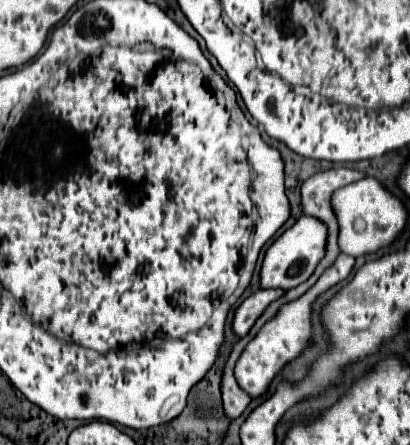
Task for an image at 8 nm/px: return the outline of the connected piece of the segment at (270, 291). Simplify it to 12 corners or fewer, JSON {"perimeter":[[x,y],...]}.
{"perimeter":[[265,288],[237,308],[233,330],[245,336],[265,308],[285,290]]}

